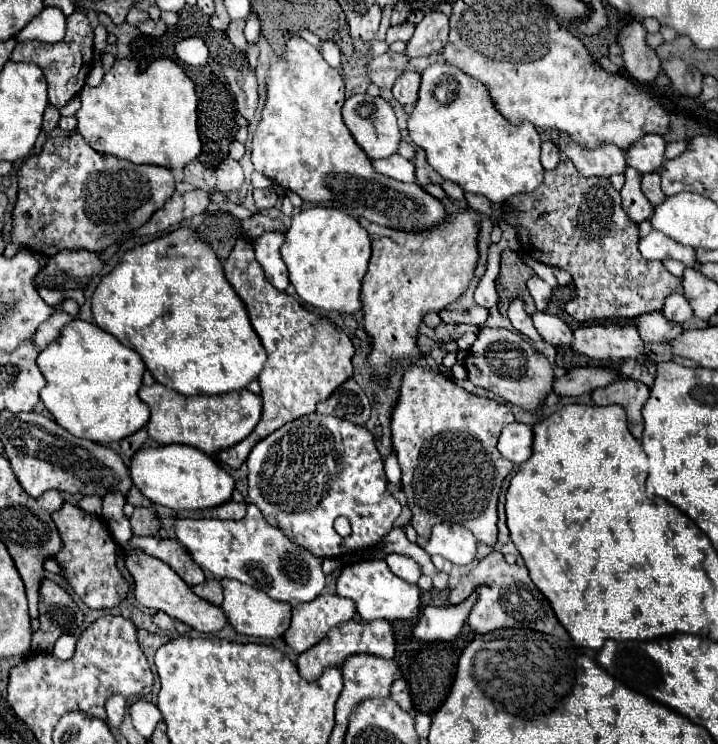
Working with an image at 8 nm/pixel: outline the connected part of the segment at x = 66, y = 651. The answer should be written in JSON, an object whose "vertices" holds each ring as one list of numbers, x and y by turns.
{"vertices":[[65,634,61,636,57,642,55,642,55,648,53,648,53,656,59,658,59,660,69,660,75,652,75,636,73,634]]}

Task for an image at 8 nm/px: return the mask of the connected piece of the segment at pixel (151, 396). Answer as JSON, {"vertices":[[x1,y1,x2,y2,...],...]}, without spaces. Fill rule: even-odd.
{"vertices":[[163,384,143,386,139,398,149,406,151,418,147,422,149,436,159,444,187,444,209,456,227,450,247,438,261,418,261,396,249,390,227,392,221,396,181,396]]}

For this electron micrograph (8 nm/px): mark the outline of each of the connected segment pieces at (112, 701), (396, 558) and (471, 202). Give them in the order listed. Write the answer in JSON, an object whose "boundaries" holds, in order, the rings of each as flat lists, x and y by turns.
{"boundaries":[[[111,696,107,700,107,714,109,716,123,716,125,718,125,706,127,706,127,702,125,702,123,696]],[[389,554,387,558,387,564,391,568,391,572,399,578,403,578,405,582,409,584,417,584,417,580,421,578,421,566,409,558,409,556,399,556,399,554]],[[465,193,465,199,469,207,475,211,480,211,485,214,489,219,492,218,491,202,484,196,472,193]]]}

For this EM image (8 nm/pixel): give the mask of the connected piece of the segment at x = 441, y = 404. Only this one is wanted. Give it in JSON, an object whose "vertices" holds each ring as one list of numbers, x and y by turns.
{"vertices":[[417,364,409,366,403,374,401,396,393,410,393,448,397,452,397,460,401,466,401,482,403,492,407,496,407,504,411,506,417,534,421,538,429,538,431,528,439,522,449,522,451,518,459,518,459,524,475,534,475,538,487,546,497,542,497,498,499,488,505,476,513,470,513,464,507,462,497,450,497,438,501,430,511,424,513,412,491,398,475,396,461,386,453,384,443,374,435,374,433,370,425,370]]}

